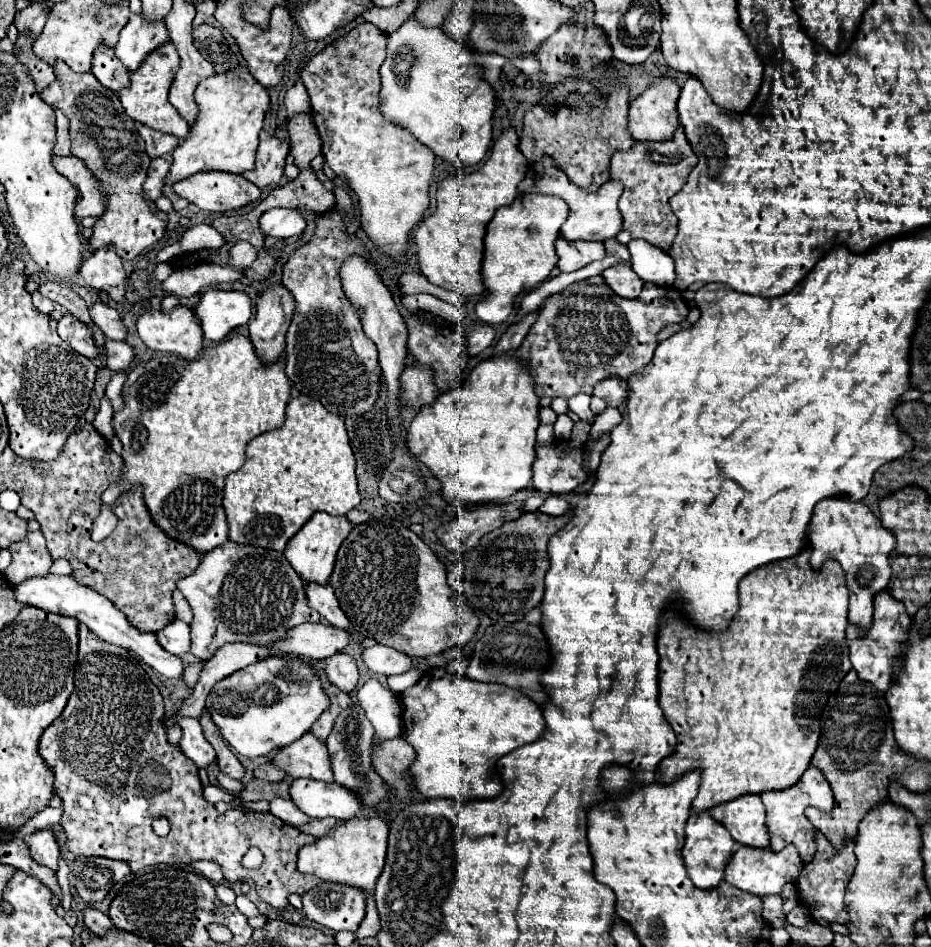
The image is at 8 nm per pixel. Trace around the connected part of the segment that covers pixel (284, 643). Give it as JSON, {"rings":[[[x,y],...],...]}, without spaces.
{"rings":[[[318,622],[318,624],[300,624],[292,628],[286,634],[286,638],[274,646],[274,650],[300,654],[300,656],[314,658],[314,660],[324,660],[344,650],[352,642],[360,644],[362,638],[348,630],[340,630],[330,624]]]}

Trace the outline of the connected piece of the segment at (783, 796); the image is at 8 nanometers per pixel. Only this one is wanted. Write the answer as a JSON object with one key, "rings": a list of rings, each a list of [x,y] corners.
{"rings":[[[810,766],[802,774],[800,782],[796,782],[796,786],[790,786],[790,790],[766,790],[762,794],[762,802],[766,806],[766,820],[768,820],[766,824],[768,824],[770,836],[782,836],[782,838],[790,840],[792,826],[800,824],[804,820],[804,808],[818,806],[822,812],[828,812],[834,804],[834,794],[832,794],[832,788],[828,786],[828,780],[824,778],[824,774],[820,774],[820,770]]]}

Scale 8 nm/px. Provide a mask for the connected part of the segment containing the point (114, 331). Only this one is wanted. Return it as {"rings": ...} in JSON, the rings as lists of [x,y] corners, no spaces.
{"rings":[[[96,302],[90,308],[90,316],[102,328],[102,332],[106,334],[108,340],[126,340],[126,334],[128,332],[126,332],[126,326],[124,326],[118,310],[110,308],[108,304]]]}

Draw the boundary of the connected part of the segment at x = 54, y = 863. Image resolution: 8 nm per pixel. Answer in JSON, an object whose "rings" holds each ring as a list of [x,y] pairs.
{"rings":[[[50,830],[34,832],[32,836],[28,836],[24,840],[28,842],[30,852],[32,852],[32,858],[38,864],[44,864],[44,866],[48,866],[52,870],[58,870],[58,854],[60,854],[60,848],[58,848],[56,836]]]}

